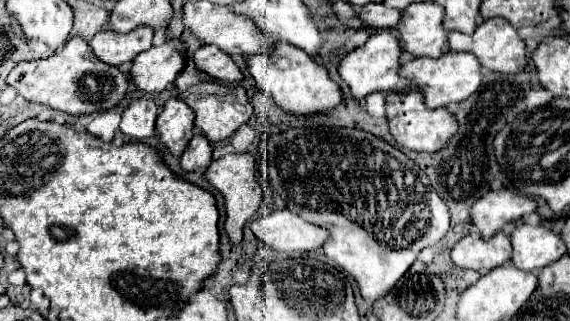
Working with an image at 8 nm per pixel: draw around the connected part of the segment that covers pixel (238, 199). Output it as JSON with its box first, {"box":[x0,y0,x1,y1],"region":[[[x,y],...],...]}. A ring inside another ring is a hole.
{"box":[204,154,264,244],"region":[[[228,154],[220,160],[214,160],[204,172],[204,178],[224,196],[224,204],[226,204],[226,224],[224,226],[226,226],[230,244],[240,244],[242,226],[246,224],[246,220],[250,220],[258,212],[262,198],[264,198],[262,186],[256,180],[256,158],[252,154]]]}

